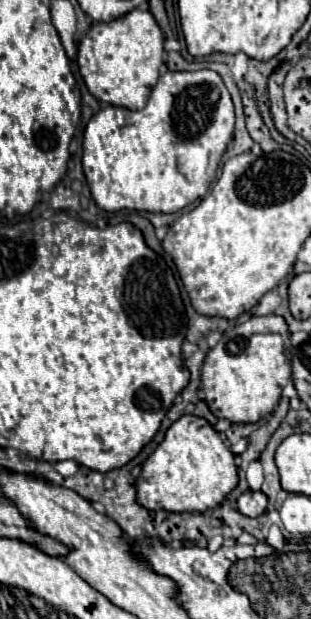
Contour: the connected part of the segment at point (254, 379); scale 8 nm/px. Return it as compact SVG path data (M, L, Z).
M253 315L249 321L239 323L233 329L225 331L221 341L213 349L209 349L203 369L201 369L201 389L205 391L205 401L215 417L227 419L231 423L257 423L261 417L269 415L275 409L283 387L291 379L291 361L289 361L287 345L281 333L289 333L283 317L279 315L255 317Z

